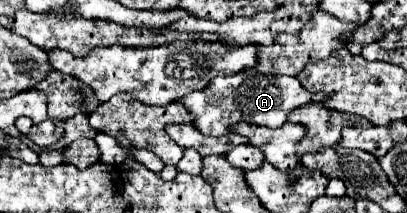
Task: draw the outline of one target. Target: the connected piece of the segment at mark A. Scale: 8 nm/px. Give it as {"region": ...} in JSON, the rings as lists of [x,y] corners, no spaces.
{"region":[[[239,72],[231,76],[215,76],[209,82],[209,86],[205,86],[203,90],[189,92],[177,102],[181,102],[195,116],[193,126],[201,134],[223,136],[229,132],[229,126],[237,122],[277,128],[287,122],[287,116],[293,108],[321,100],[323,94],[307,92],[293,76],[277,76],[277,74],[259,76],[259,72]]]}

